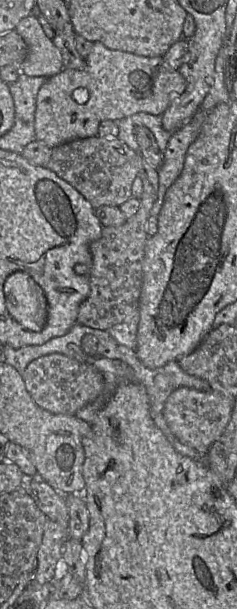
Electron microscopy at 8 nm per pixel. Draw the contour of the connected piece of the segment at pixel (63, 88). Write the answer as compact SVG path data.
M92 42L93 47L85 58L85 67L81 70L63 68L58 74L47 78L40 87L35 112L35 134L37 141L54 148L64 143L98 135L102 121L119 121L139 112L163 115L172 98L186 89L186 80L178 70L169 68L163 57L144 57L125 51L111 50L100 42Z

